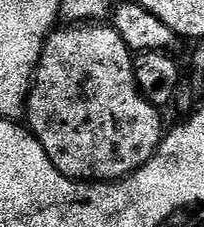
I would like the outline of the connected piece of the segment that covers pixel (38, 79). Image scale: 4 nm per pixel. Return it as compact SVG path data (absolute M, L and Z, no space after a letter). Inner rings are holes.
M69 24L64 28L66 30L54 29L41 48L41 59L39 59L34 69L33 79L27 93L27 101L23 107L24 117L29 117L28 129L33 137L37 139L37 143L43 148L43 152L51 160L51 164L63 176L83 182L115 182L118 178L126 178L128 174L134 174L140 166L145 166L147 160L151 160L151 156L161 144L163 129L161 130L161 118L157 115L160 114L158 107L146 102L138 93L137 86L133 83L134 55L127 48L127 44L123 44L119 32L113 29L112 25Z

